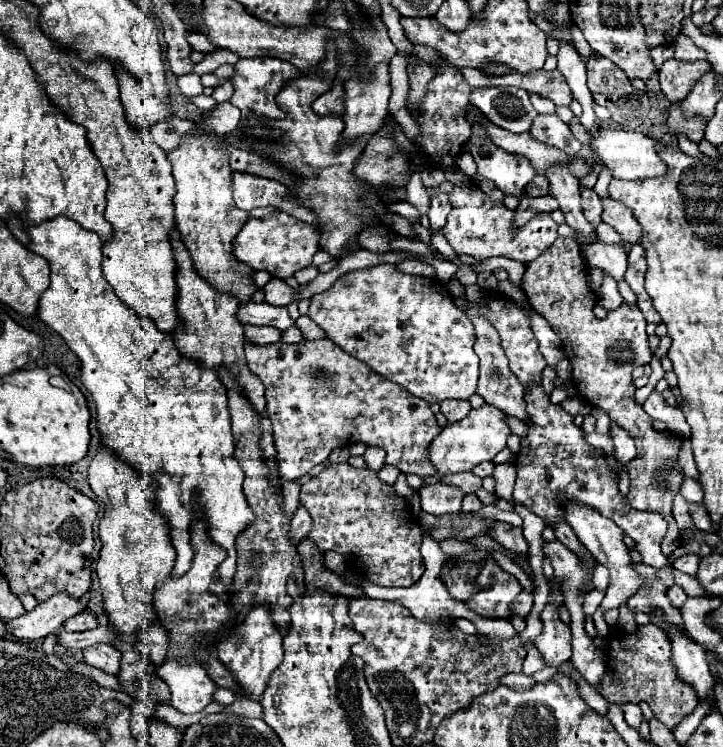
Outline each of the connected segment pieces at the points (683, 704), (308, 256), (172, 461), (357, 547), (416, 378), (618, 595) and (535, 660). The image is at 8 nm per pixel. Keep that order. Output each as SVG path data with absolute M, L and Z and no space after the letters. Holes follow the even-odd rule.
M655 624L637 626L635 634L621 632L610 638L605 650L605 660L609 672L603 680L601 694L609 702L621 704L645 700L651 706L655 718L669 730L673 730L683 718L687 718L699 704L693 688L689 688L689 684L681 684L681 680L675 678L673 666L669 664L669 638ZM616 637L622 637L622 641ZM613 672L621 674L621 682L611 680Z
M283 212L269 218L249 218L237 234L237 240L233 240L233 256L249 264L253 270L265 270L273 278L285 280L297 270L311 266L313 254L319 250L319 238L321 232L315 226Z
M57 216L41 224L29 226L25 224L25 232L29 236L29 248L35 254L43 256L51 268L51 284L39 300L37 318L51 326L55 332L59 332L67 346L81 360L81 382L91 392L97 404L97 422L105 438L105 444L111 450L115 450L121 458L131 462L135 468L139 468L145 476L153 476L153 480L157 482L159 486L157 508L171 524L171 542L177 550L173 576L185 574L191 568L193 548L189 544L187 530L191 520L203 514L209 520L209 534L213 542L227 550L227 558L221 562L217 570L219 580L211 588L211 592L227 596L237 568L235 538L255 520L241 490L243 470L233 458L235 436L231 430L227 388L223 386L215 370L205 368L201 362L193 358L181 356L169 332L159 330L151 318L143 318L129 306L123 306L123 302L117 298L109 282L103 278L101 272L103 242L95 232L81 228L77 222L65 216ZM195 490L199 492L199 498L195 502L197 508L191 506L191 496Z
M329 464L317 476L313 476L307 484L301 486L301 504L309 510L313 518L313 528L309 536L319 548L333 550L347 558L357 568L365 568L365 578L379 586L411 586L423 574L423 558L419 554L419 546L423 542L423 534L417 526L415 514L411 512L405 498L401 498L391 484L379 480L377 472L367 468L359 470L351 464Z
M377 264L363 270L353 270L335 280L335 284L311 298L309 318L315 320L339 348L357 360L365 362L377 374L387 380L397 382L407 388L413 396L423 398L425 402L443 402L447 398L469 400L475 394L479 360L473 352L475 330L465 312L455 304L453 296L443 282L437 278L409 276L403 274L395 264Z
M573 508L573 512L569 512L569 520L567 522L569 522L569 526L573 526L573 530L577 532L579 540L589 548L589 552L593 552L597 562L603 564L605 568L609 568L609 574L611 574L609 588L605 592L605 598L603 598L599 610L593 614L593 622L595 622L595 628L599 630L599 636L605 636L607 624L603 620L603 612L609 610L609 608L619 608L631 596L635 596L641 590L641 586L643 586L643 578L633 568L633 560L629 556L629 548L623 542L623 532L621 532L621 528L617 528L617 524L613 524L613 520L601 516L599 512L593 512L593 508Z
M528 642L525 644L525 648L527 651L527 657L523 663L523 673L531 675L547 666L543 658L541 658L541 654L539 654L538 650L535 649L533 644Z

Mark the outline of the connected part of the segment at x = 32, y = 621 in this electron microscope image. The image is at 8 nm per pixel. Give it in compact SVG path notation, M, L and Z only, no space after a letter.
M59 592L51 596L49 600L35 606L35 610L27 612L25 616L7 622L9 632L19 642L33 642L39 638L45 638L49 632L59 630L61 622L69 616L81 612L81 600L75 596L69 596L67 592Z

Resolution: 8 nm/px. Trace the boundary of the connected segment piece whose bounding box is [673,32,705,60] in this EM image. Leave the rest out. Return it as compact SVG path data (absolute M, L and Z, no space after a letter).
M683 32L675 38L673 50L675 50L675 56L679 60L699 60L699 58L705 58L705 54L699 52L699 48Z

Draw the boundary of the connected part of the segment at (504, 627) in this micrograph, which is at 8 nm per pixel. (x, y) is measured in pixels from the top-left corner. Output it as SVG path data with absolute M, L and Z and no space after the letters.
M473 612L473 616L468 618L476 626L477 633L495 637L499 639L511 639L517 636L516 631L513 629L509 619L496 618L483 618Z

